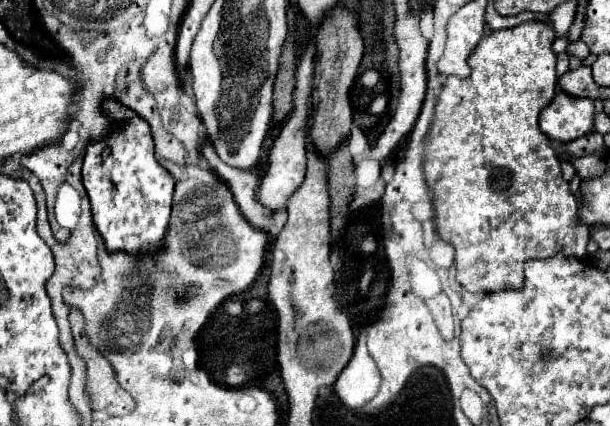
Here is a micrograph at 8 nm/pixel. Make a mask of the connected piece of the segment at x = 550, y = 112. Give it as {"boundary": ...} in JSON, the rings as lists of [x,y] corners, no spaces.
{"boundary":[[[557,92],[541,110],[539,128],[555,142],[571,142],[593,130],[593,102],[589,98]]]}

